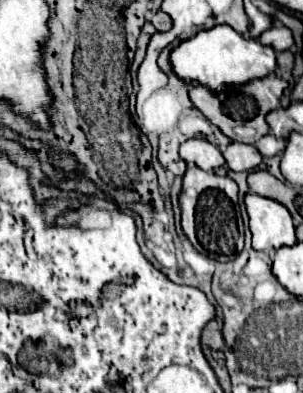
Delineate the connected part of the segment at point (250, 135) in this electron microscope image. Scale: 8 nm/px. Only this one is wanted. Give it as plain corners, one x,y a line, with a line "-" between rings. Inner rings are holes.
275,73
255,79
245,87
225,91
221,95
213,95
209,89
201,85
193,85
189,89
189,97
195,103
195,107
213,123
221,129
223,135
227,135
231,141
241,141
241,143
257,143
263,135
269,133
269,125
265,123
265,115
273,109
279,109
279,99
283,95
283,89
287,87
287,81
279,79
-
247,129
247,131
245,131

